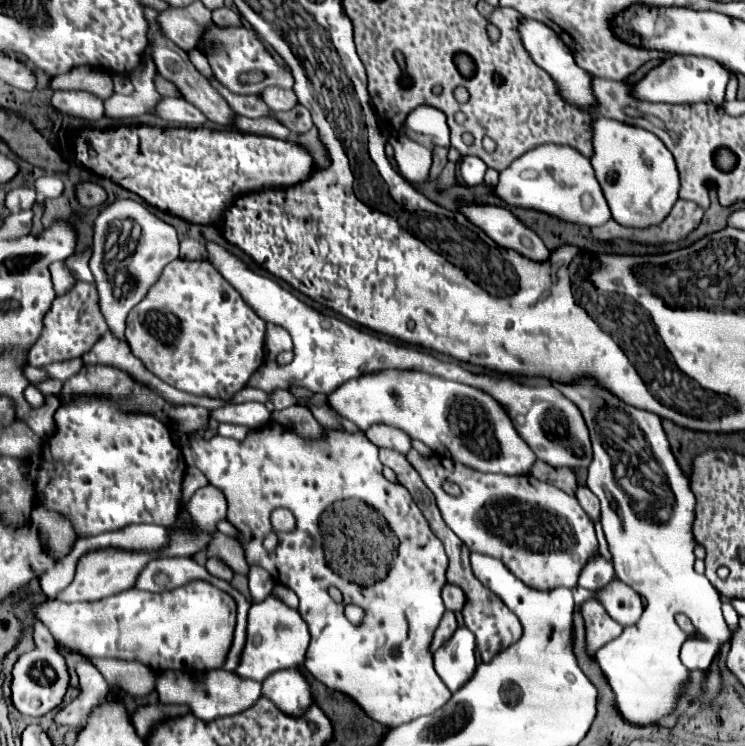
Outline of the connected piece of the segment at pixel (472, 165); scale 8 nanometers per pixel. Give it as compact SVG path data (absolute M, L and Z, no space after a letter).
M468 156L460 162L458 178L466 188L474 188L484 182L484 172L486 172L486 166L482 164L482 160L476 156Z

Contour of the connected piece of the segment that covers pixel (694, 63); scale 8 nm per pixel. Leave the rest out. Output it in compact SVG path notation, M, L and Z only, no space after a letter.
M674 56L672 60L664 60L660 66L650 70L636 86L634 94L640 100L650 102L666 102L666 104L692 104L692 102L712 102L722 106L724 88L728 82L728 70L724 70L712 58L698 56Z

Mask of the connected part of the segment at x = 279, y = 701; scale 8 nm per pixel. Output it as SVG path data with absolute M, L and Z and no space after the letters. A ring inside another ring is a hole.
M284 668L272 672L262 682L262 696L268 698L280 712L290 718L302 718L314 704L310 684L298 668Z

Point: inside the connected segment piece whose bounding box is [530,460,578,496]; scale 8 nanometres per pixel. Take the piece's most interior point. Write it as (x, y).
(565, 478)

